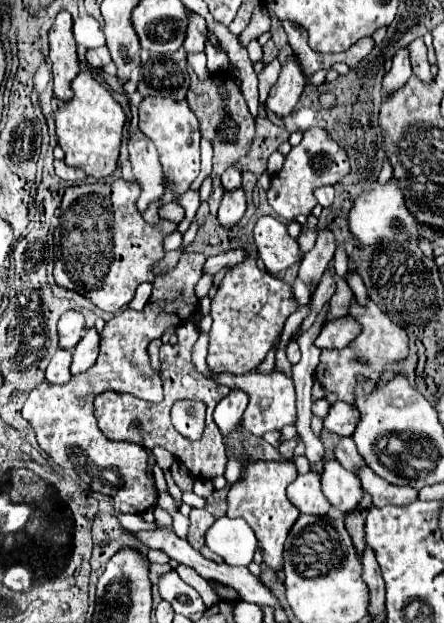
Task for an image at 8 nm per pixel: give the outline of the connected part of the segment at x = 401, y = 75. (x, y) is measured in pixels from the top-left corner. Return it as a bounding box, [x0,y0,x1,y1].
[383,47,411,95]

